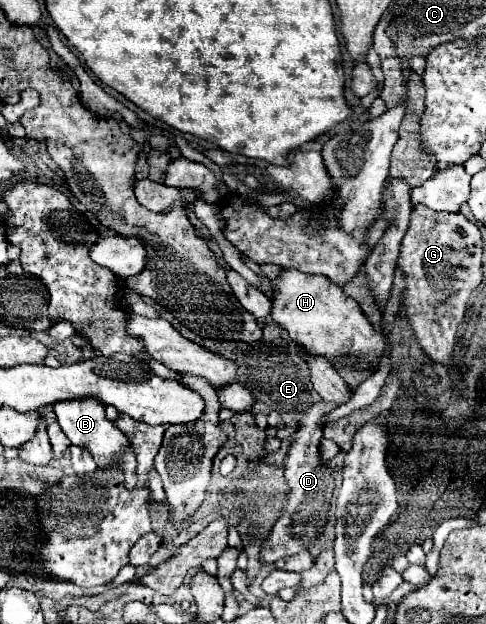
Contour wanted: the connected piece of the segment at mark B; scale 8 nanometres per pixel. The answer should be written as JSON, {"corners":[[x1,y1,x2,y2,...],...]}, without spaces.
{"corners":[[74,399,74,401,62,401,54,405,56,419,64,431,64,435,72,441,72,445,88,451,92,459,96,461,98,467,122,467,124,471,124,485,128,489,134,489,138,479,136,479,136,459,134,451,130,451,130,441,118,427,106,419,104,405,96,399]]}

